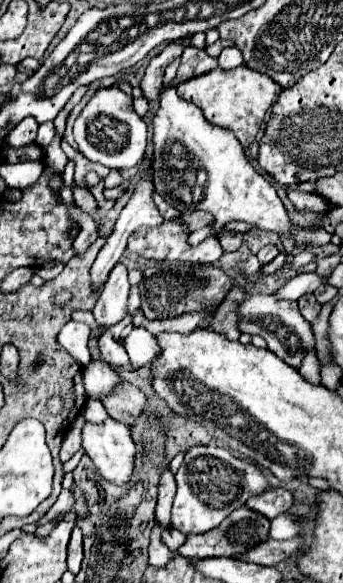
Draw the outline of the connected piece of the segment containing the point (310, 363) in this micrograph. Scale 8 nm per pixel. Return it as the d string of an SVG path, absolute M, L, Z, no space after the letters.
M310 351L306 357L304 357L304 363L302 367L298 369L310 383L320 383L320 361L316 357L314 351Z

